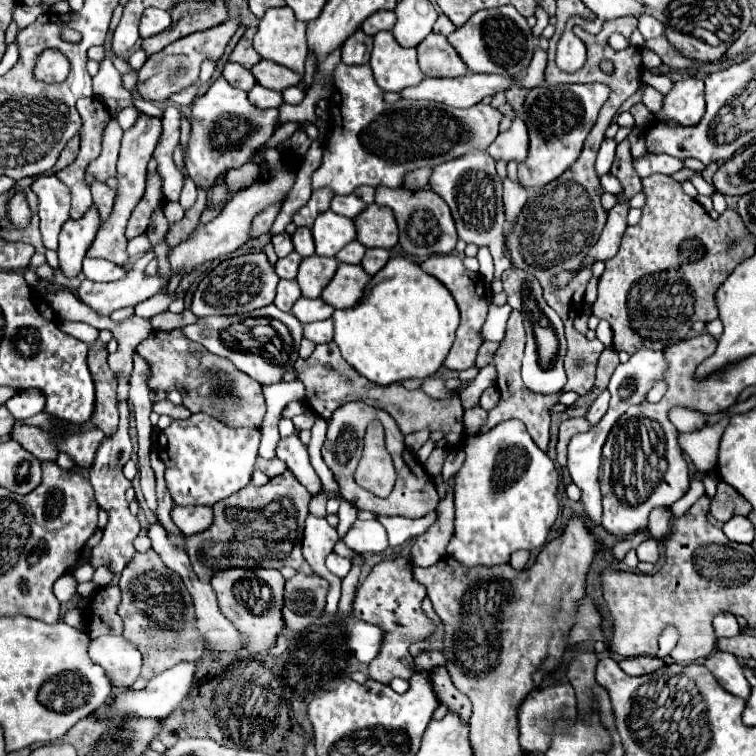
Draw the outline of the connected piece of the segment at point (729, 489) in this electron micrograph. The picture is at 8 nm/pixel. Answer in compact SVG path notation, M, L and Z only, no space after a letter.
M719 482L717 484L717 494L711 500L711 516L719 522L727 522L731 520L735 514L739 516L747 516L751 512L751 504L747 504L747 500L729 484Z

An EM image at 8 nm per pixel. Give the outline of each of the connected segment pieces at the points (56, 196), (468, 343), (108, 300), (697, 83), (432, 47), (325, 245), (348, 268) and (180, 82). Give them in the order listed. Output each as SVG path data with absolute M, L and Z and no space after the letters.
M43 174L33 180L31 190L39 196L39 218L45 248L57 250L57 236L69 218L71 194L55 174Z
M445 254L445 256L431 256L427 258L425 262L421 262L421 268L435 276L439 282L445 284L445 288L453 294L455 302L457 302L457 308L461 312L461 324L457 328L457 336L455 336L455 342L445 358L445 366L451 368L451 370L467 370L475 364L475 356L477 356L477 348L481 346L481 340L479 340L479 332L481 332L481 326L483 326L483 320L487 318L487 298L485 298L485 286L483 286L483 278L475 272L469 272L461 258L455 256L455 254Z
M147 252L143 258L139 258L127 272L125 280L119 282L109 282L109 284L99 284L91 280L83 280L83 284L77 288L79 300L87 304L93 312L99 316L111 316L111 312L125 308L125 306L135 306L143 302L145 298L155 296L161 286L167 282L163 276L147 276L145 268L147 262L155 258L153 252Z
M695 78L675 82L673 90L665 96L663 112L659 114L661 120L675 118L681 126L699 124L705 114L705 94L703 82Z
M431 32L431 36L417 46L417 58L425 76L455 78L467 74L463 60L459 60L455 48L451 48L449 40L441 34Z
M327 210L319 214L313 224L313 240L319 256L335 256L343 246L355 240L353 220Z
M339 264L335 276L325 286L321 300L333 308L351 308L359 302L361 292L371 276L357 264Z
M227 20L211 30L203 30L203 32L193 32L191 36L179 38L173 44L165 46L161 52L153 54L147 58L147 62L143 64L143 68L139 70L139 80L137 80L137 92L141 94L141 98L151 100L151 102L165 102L171 94L181 92L183 88L197 84L199 82L199 68L201 62L205 58L215 58L219 60L227 42L231 40L231 36L237 30L237 20Z

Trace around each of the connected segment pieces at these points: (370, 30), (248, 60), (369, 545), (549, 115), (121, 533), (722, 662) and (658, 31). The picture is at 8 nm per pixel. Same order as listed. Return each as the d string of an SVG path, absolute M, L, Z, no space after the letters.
M379 10L375 14L371 14L363 24L361 24L361 30L367 32L369 36L375 36L377 32L381 30L391 30L395 26L395 12L391 10Z
M241 38L237 42L237 46L235 46L235 50L229 54L229 60L237 62L237 64L241 64L245 68L251 68L253 64L257 64L261 60L261 56L253 50L253 46L251 46L251 42L247 38Z
M355 520L343 542L359 554L377 554L389 546L387 532L377 520Z
M557 84L531 88L523 104L523 120L529 128L529 156L519 164L519 182L523 186L541 186L559 178L583 150L583 142L593 128L599 108L607 102L605 84Z
M127 402L119 404L119 414L121 414L119 430L115 432L115 436L103 440L103 444L99 446L99 450L95 454L95 462L93 462L91 470L89 470L89 480L91 480L91 486L95 488L95 500L109 514L109 522L105 526L105 530L103 530L103 538L93 548L91 566L99 568L99 566L107 564L107 566L111 566L111 570L115 570L115 574L121 574L123 568L135 556L137 550L133 548L133 540L139 534L139 520L129 512L129 506L125 502L125 492L127 492L127 488L131 488L131 482L123 476L123 466L129 460L131 448L133 448L131 440L129 440L129 432L127 432L127 424L129 424Z
M715 650L711 656L705 658L703 664L727 692L731 692L731 694L735 694L739 698L747 698L749 696L751 686L745 680L743 668L739 666L735 656L727 654L727 652Z
M641 16L639 18L639 32L649 40L649 38L661 38L665 36L665 26L655 20L653 16Z

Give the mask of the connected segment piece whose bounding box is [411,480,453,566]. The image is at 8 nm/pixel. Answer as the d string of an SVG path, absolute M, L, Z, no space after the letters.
M449 480L449 486L447 486L447 498L439 502L437 512L439 512L437 522L425 534L421 534L411 548L411 562L413 564L431 566L447 554L447 544L451 540L451 534L453 534L451 480Z

